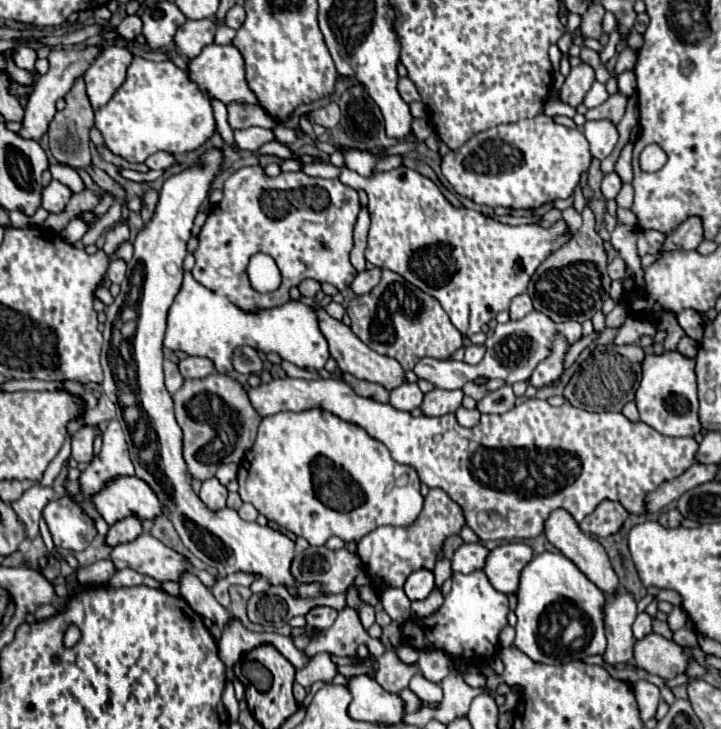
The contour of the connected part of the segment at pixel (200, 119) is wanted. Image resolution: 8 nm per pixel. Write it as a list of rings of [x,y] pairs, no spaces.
[[[134,57],[122,87],[96,111],[96,127],[104,135],[106,147],[130,163],[144,163],[156,151],[172,155],[196,151],[216,133],[212,105],[188,75],[172,61],[154,63],[144,57]]]

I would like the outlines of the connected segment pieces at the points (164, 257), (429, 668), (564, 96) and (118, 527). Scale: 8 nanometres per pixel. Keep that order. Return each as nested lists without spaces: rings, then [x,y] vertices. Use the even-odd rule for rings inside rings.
[[[208,151],[202,157],[202,161],[206,163],[204,167],[186,169],[164,181],[164,187],[160,191],[160,201],[158,201],[152,221],[146,223],[144,229],[134,239],[134,257],[128,261],[128,273],[120,285],[122,289],[120,289],[118,297],[114,299],[114,303],[110,307],[106,307],[108,319],[104,323],[104,345],[102,345],[102,361],[100,361],[102,371],[104,371],[102,389],[110,397],[110,401],[114,401],[114,405],[116,405],[116,413],[118,413],[116,419],[122,423],[122,429],[126,431],[126,441],[130,447],[132,463],[136,467],[136,475],[140,479],[144,479],[146,483],[150,483],[150,487],[154,487],[154,491],[164,507],[164,513],[174,523],[182,543],[200,561],[216,567],[222,577],[230,575],[230,573],[238,573],[238,571],[252,573],[252,575],[260,575],[262,579],[268,579],[272,585],[294,587],[300,597],[316,599],[322,595],[322,589],[324,589],[322,583],[318,583],[318,581],[298,583],[290,571],[290,565],[294,561],[294,541],[290,537],[286,537],[284,533],[280,533],[268,525],[262,527],[258,523],[248,523],[248,521],[240,519],[240,515],[234,509],[228,509],[228,507],[224,507],[222,511],[210,511],[198,499],[198,495],[192,491],[192,487],[186,479],[188,473],[186,473],[186,463],[182,459],[182,429],[178,427],[178,423],[174,419],[172,397],[166,391],[164,377],[162,377],[162,359],[164,359],[162,357],[162,339],[166,333],[168,307],[172,305],[172,301],[182,285],[182,273],[184,273],[182,261],[186,255],[186,241],[190,239],[190,229],[192,229],[194,217],[196,217],[202,201],[206,199],[208,187],[220,169],[222,157],[218,151]],[[126,327],[136,327],[130,337],[126,337]]]
[[[422,649],[418,665],[420,665],[420,673],[428,681],[434,681],[434,679],[442,681],[452,671],[452,659],[438,649]]]
[[[582,63],[578,67],[572,67],[570,75],[566,77],[566,81],[564,81],[562,89],[560,89],[558,99],[562,103],[570,105],[570,107],[578,107],[584,101],[584,97],[590,91],[594,81],[596,81],[594,79],[594,69],[590,65]]]
[[[122,519],[118,523],[114,523],[106,535],[106,545],[110,547],[116,547],[116,545],[122,545],[122,543],[130,543],[134,541],[138,535],[142,533],[142,523],[138,519]]]

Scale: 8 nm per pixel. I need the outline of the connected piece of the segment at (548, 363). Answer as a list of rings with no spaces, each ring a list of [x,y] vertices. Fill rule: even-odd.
[[[552,353],[548,359],[544,359],[544,361],[536,367],[534,375],[530,377],[530,383],[532,383],[534,387],[550,385],[550,383],[552,383],[554,379],[558,379],[560,375],[562,375],[562,355]]]

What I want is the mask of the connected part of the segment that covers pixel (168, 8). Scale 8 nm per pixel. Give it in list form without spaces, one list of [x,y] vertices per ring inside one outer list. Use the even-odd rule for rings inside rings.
[[[160,1],[152,7],[146,7],[140,13],[140,19],[144,23],[142,35],[146,37],[146,43],[152,51],[168,47],[174,39],[176,29],[186,21],[176,3],[170,1]]]

